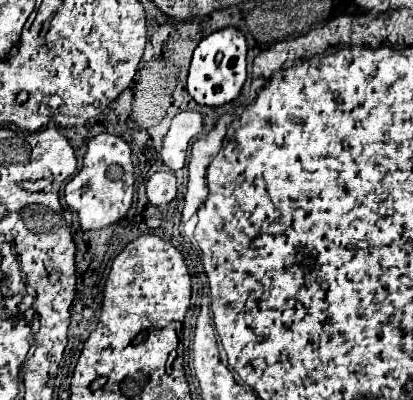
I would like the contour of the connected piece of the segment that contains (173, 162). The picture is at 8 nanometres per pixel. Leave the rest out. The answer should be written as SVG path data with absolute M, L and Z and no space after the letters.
M184 110L174 116L160 152L162 162L170 170L182 170L186 166L190 142L202 132L202 128L204 128L204 118L196 110Z

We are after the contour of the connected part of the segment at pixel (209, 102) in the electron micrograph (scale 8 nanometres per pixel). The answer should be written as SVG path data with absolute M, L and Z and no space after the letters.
M222 28L206 36L194 50L188 74L190 96L204 106L224 106L242 94L246 82L246 40L236 28Z

